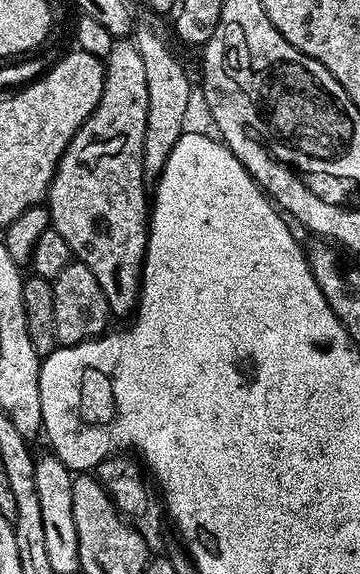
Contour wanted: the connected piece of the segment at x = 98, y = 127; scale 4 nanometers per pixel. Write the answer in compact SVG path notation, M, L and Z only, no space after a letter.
M125 38L116 39L104 58L105 85L101 100L93 114L86 119L70 140L51 179L46 207L51 225L69 244L74 259L89 266L107 300L108 311L115 317L127 317L138 305L140 278L144 254L147 250L149 223L149 196L145 194L144 136L148 121L148 87L146 71L134 43Z

